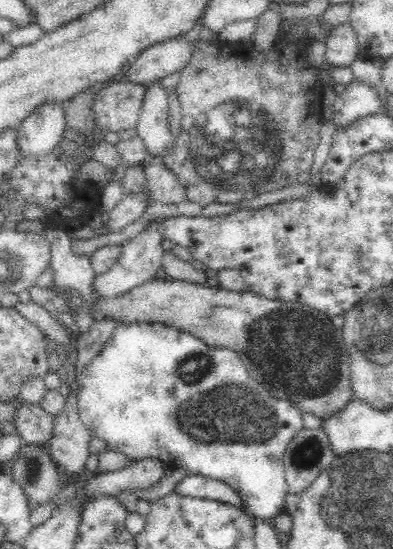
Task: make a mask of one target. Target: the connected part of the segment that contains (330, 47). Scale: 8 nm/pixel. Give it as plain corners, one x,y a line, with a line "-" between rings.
350,22
334,27
326,38
326,63
330,67
350,66
360,55
356,35

